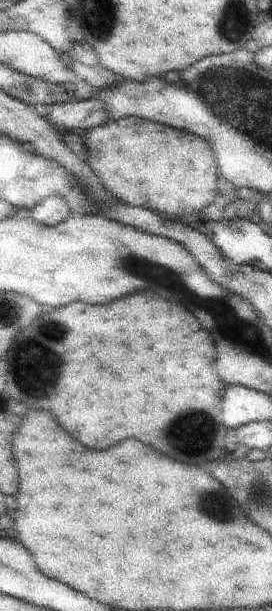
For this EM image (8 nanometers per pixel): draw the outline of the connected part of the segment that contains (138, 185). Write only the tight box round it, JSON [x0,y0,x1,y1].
[84,117,220,218]

